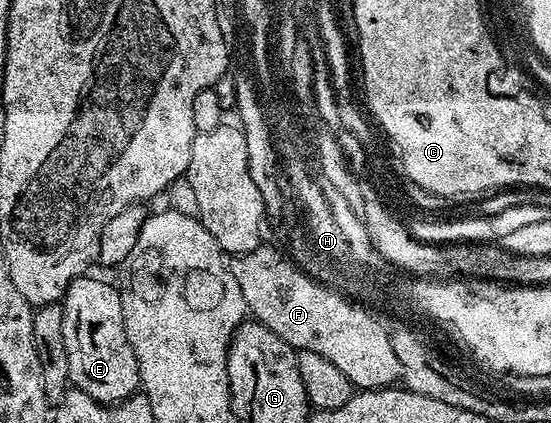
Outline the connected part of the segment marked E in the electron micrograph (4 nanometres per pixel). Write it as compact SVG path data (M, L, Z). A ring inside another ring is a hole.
M87 273L74 279L62 296L64 353L68 357L70 382L97 403L121 403L139 390L138 362L124 325L122 293L117 286L93 279Z

